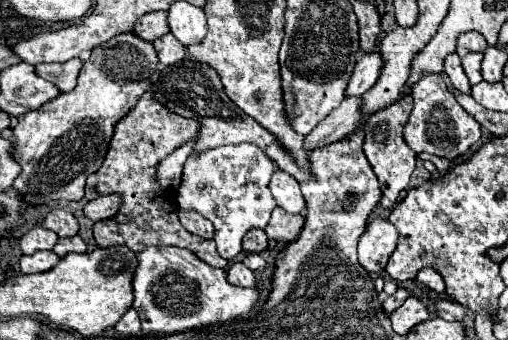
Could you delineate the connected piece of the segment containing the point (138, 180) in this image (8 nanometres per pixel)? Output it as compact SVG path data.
M143 95L139 103L123 119L119 119L119 123L115 123L115 135L111 137L103 165L99 171L87 177L85 187L85 198L88 200L117 193L125 201L115 219L95 223L93 235L99 247L125 245L141 253L149 245L177 245L195 251L195 255L211 267L227 267L227 261L223 261L215 249L215 241L189 233L177 219L177 205L171 209L171 195L165 195L165 191L155 183L157 163L197 133L199 123L195 119L185 119L171 113L159 101L147 99L147 95Z

